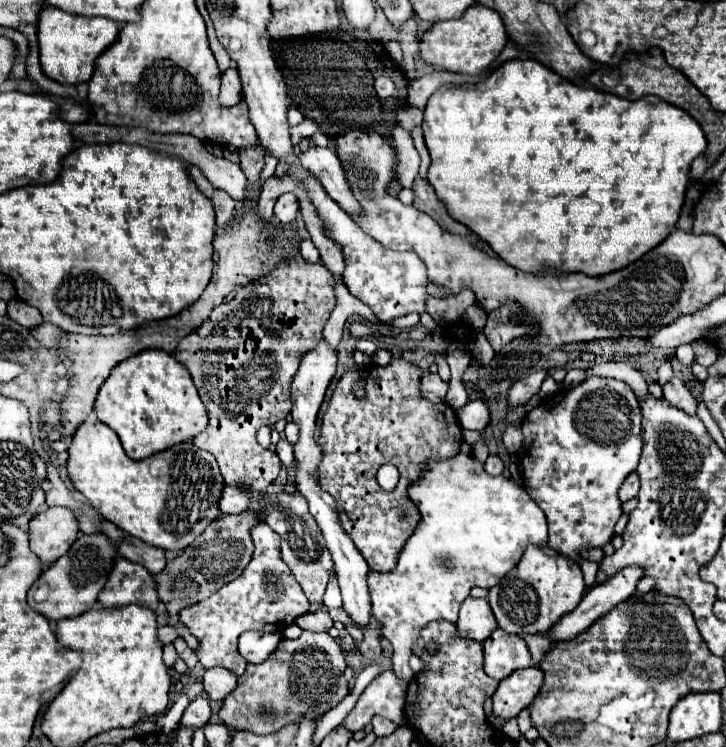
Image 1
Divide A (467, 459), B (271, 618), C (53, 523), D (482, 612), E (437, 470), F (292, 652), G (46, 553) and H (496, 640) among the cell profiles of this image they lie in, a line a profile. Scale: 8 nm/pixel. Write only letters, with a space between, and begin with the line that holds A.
A E
B
C G
D
F
H

